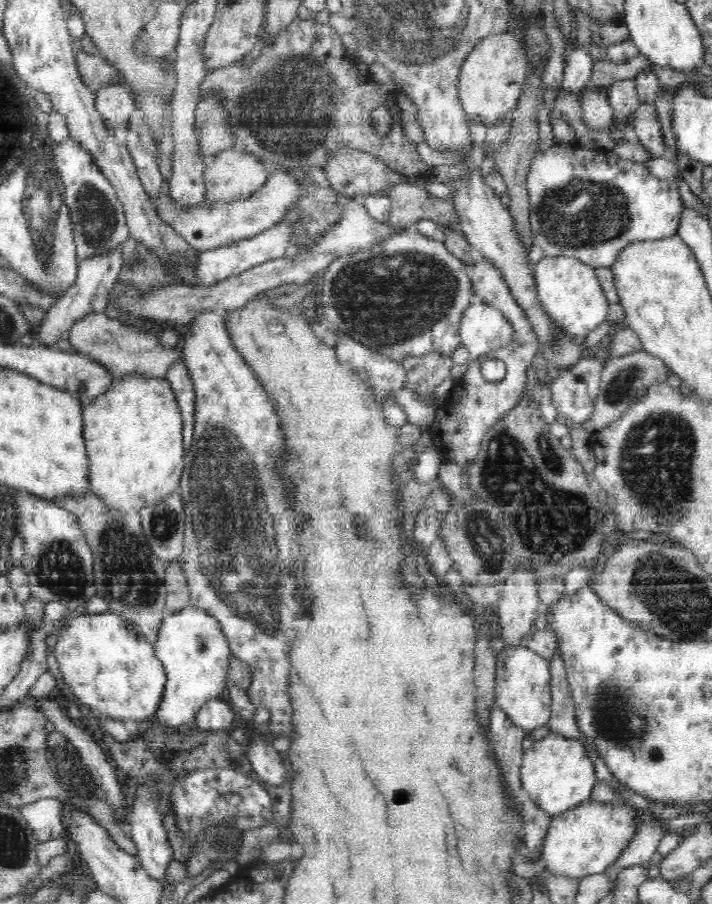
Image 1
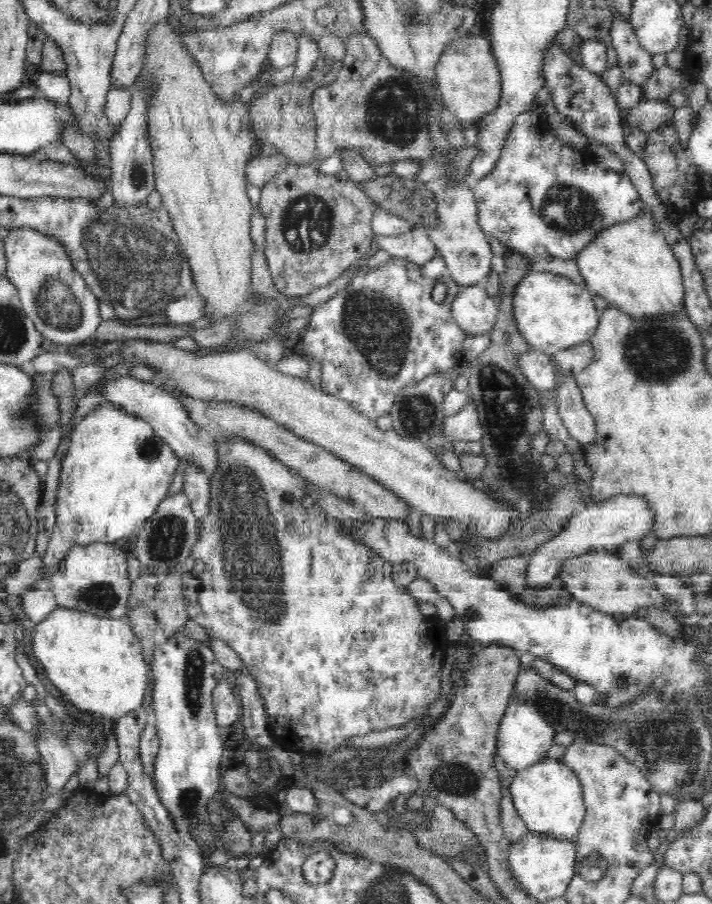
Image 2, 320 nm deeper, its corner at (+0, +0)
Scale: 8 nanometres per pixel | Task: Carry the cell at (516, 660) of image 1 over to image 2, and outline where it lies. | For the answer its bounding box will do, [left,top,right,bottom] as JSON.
[497,692,555,772]

